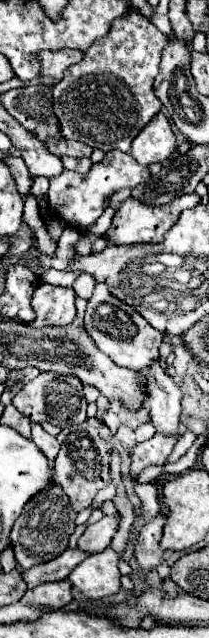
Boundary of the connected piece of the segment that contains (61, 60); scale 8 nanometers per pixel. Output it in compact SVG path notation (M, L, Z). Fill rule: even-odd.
M66 49L66 51L42 51L38 57L40 61L40 77L42 85L56 85L62 79L62 73L68 65L74 65L82 59L82 51Z

